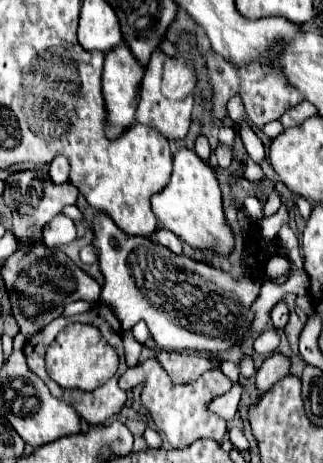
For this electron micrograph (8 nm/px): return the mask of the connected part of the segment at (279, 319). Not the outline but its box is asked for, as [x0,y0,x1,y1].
[271,301,289,329]

